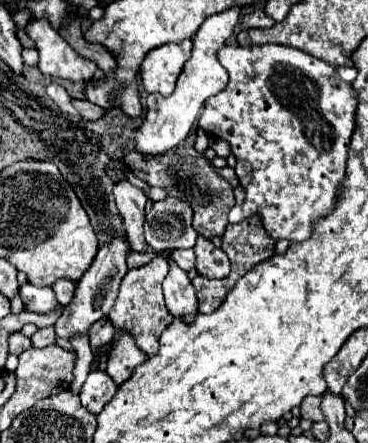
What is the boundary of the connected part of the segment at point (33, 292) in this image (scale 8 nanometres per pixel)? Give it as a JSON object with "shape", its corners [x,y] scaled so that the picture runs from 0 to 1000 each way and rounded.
{"shape":[[[82,637],[54,646],[54,673],[71,691],[71,700],[82,704],[103,704],[103,709],[130,709],[136,700],[152,700],[163,686],[147,673],[147,655],[141,646],[82,646]]]}

